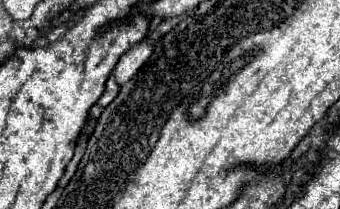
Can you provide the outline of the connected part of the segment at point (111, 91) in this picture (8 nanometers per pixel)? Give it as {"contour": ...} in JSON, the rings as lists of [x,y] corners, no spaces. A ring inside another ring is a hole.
{"contour":[[[110,75],[110,79],[108,79],[108,83],[106,83],[106,91],[102,93],[102,97],[98,99],[98,103],[92,107],[92,117],[100,117],[100,113],[102,113],[102,109],[110,103],[110,101],[114,101],[116,99],[116,95],[118,95],[118,83],[114,81],[114,77]]]}

